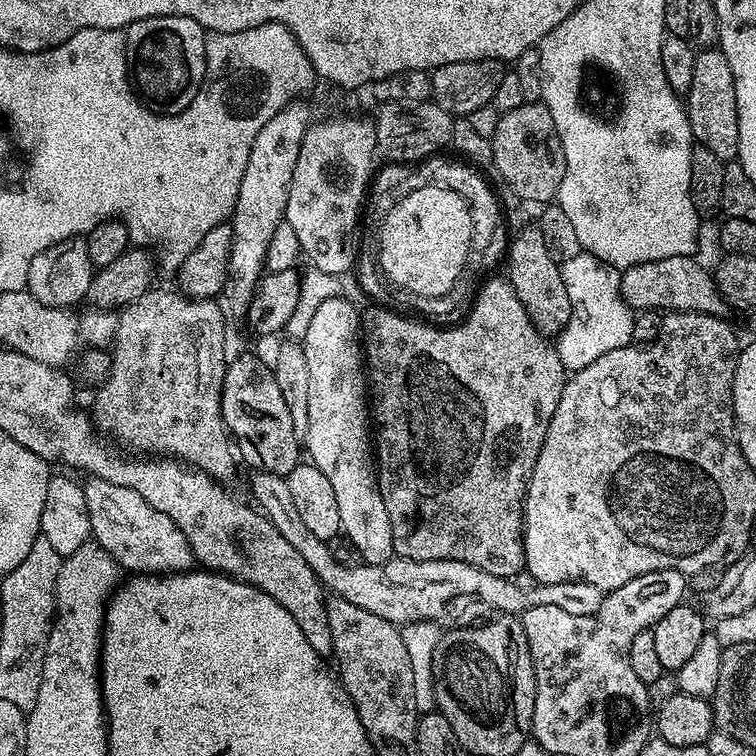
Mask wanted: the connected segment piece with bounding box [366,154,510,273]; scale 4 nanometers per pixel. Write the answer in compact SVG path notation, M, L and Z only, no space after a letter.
M437 154L434 156L429 156L427 160L422 160L419 161L413 165L410 164L393 164L391 162L385 163L383 166L385 167L384 169L377 171L375 175L373 175L369 185L368 185L368 191L366 193L366 200L371 202L372 208L380 208L380 212L389 212L391 208L394 206L398 206L398 202L400 201L400 197L405 196L406 194L410 194L414 190L422 190L426 186L438 186L439 188L445 188L446 190L454 190L457 192L464 201L468 204L468 213L470 214L470 222L472 223L472 233L470 234L470 246L468 247L469 253L476 254L476 252L480 252L480 261L477 262L476 268L480 272L488 272L491 273L493 270L491 268L496 268L499 266L501 267L502 261L505 259L507 250L508 250L508 245L510 243L510 231L508 232L508 228L506 225L504 225L504 212L502 209L500 209L500 200L498 197L496 197L496 192L494 189L491 188L490 185L487 184L486 181L483 180L482 177L479 176L477 169L473 167L471 163L465 162L463 159L460 158L455 158L456 160L447 160L447 155L444 154Z

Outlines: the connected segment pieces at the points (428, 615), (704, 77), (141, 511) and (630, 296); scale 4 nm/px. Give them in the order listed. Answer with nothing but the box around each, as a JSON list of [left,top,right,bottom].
[[251,471,605,630],[686,46,740,162],[83,478,194,574],[620,256,726,317]]

